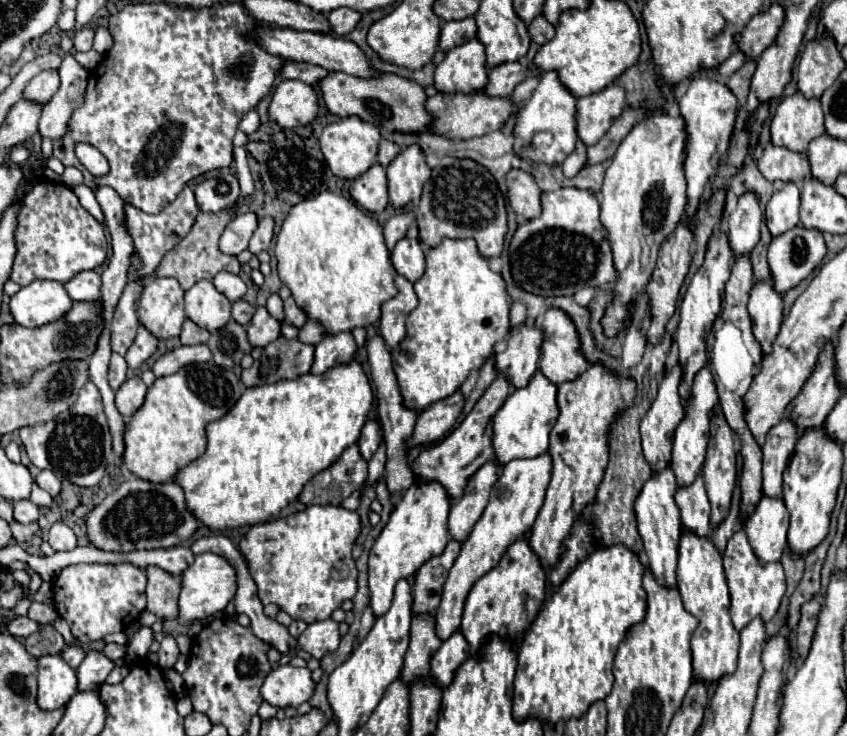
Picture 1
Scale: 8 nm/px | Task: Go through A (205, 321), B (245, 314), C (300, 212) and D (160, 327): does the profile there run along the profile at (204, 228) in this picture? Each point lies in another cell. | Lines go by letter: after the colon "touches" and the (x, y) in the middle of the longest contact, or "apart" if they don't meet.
A: touches (198, 282)
B: apart
C: apart
D: touches (173, 278)

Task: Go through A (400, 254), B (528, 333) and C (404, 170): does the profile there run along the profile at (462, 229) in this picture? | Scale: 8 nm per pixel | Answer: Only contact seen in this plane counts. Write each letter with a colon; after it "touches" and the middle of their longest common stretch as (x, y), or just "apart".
A: touches (421, 243)
B: apart
C: touches (422, 187)

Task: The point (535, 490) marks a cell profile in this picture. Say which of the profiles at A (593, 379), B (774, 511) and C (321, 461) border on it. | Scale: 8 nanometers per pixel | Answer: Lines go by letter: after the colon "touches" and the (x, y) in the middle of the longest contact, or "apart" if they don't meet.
A: touches (545, 489)
B: apart
C: apart

